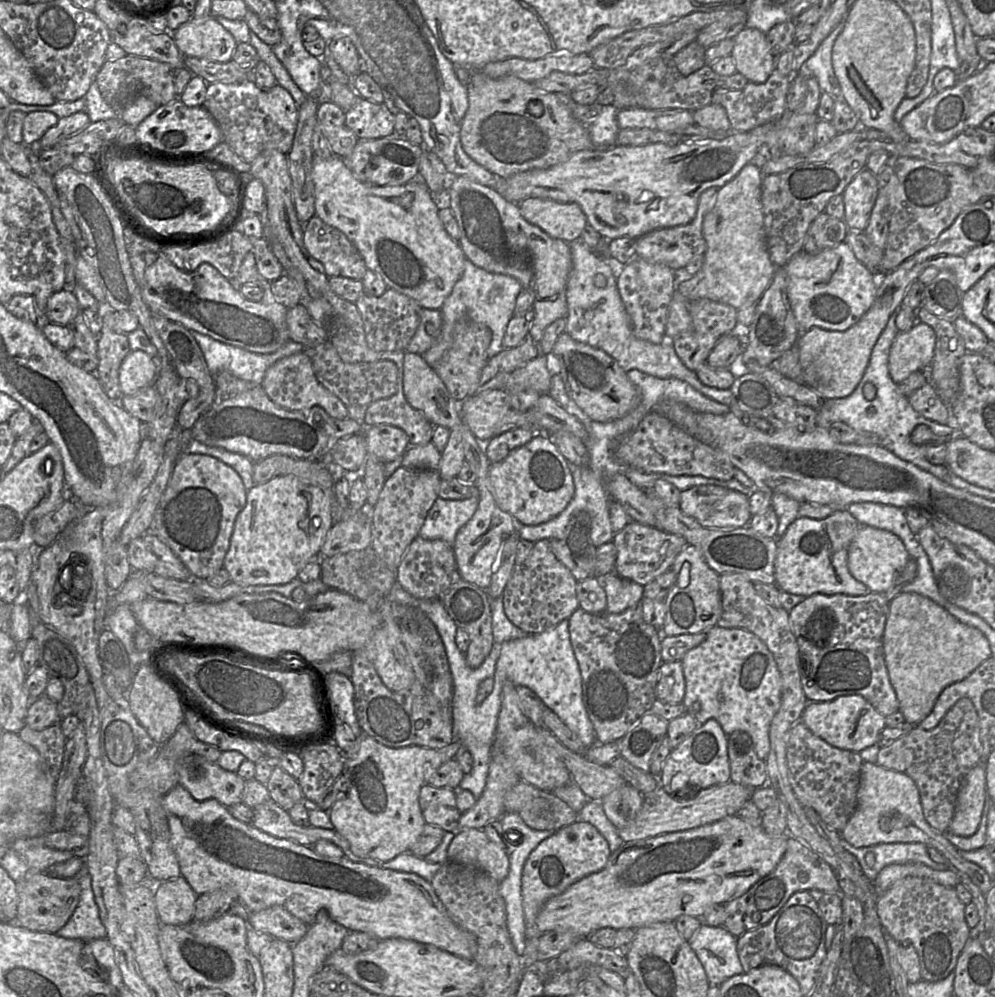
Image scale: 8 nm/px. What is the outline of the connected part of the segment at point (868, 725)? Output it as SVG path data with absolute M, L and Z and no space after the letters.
M860 695L839 696L826 702L809 702L802 712L800 720L817 737L829 745L860 752L863 749L877 744L878 735L885 726L885 716Z

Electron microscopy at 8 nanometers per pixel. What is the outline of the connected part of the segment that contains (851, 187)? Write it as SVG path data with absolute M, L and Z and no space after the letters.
M863 169L848 184L842 193L844 221L848 229L855 232L864 232L878 192L878 178L868 169Z

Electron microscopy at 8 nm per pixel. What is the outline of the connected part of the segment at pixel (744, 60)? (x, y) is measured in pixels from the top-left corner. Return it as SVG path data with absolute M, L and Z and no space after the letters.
M744 27L735 35L735 45L731 52L736 71L748 81L764 83L775 68L766 34L756 28Z

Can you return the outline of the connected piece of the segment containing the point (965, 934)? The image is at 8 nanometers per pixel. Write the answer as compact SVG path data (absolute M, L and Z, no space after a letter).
M905 877L895 882L877 899L877 913L886 935L898 943L910 942L919 957L921 978L939 981L955 968L972 929L966 923L965 904L952 887L929 878Z

